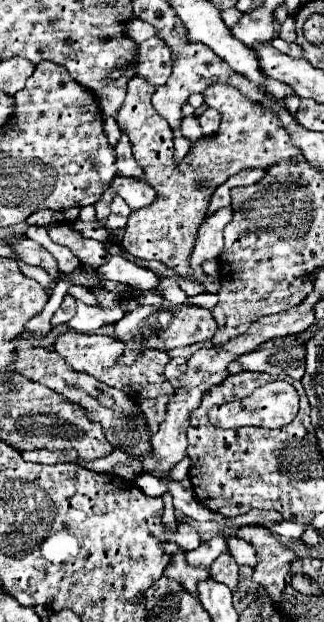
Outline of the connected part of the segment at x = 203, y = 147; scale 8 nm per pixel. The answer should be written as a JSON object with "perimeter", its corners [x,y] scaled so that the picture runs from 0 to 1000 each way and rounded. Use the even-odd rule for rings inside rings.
{"perimeter":[[[404,125],[392,132],[386,164],[355,190],[367,206],[404,225],[410,254],[454,280],[454,293],[485,305],[485,318],[466,331],[404,341],[373,395],[386,399],[392,408],[417,415],[491,418],[546,434],[559,444],[590,447],[577,415],[596,399],[608,367],[627,357],[657,305],[738,273],[756,270],[824,273],[855,260],[929,254],[929,244],[898,232],[892,215],[873,209],[843,177],[762,161],[719,138],[670,132],[639,141],[639,170],[682,180],[688,190],[682,209],[657,222],[627,222],[620,228],[608,228],[590,248],[565,254],[559,264],[540,264],[534,215],[515,193],[497,190],[466,170],[472,148],[478,141],[466,141],[448,129]],[[620,293],[639,299],[633,305],[608,302],[608,296]]]}

